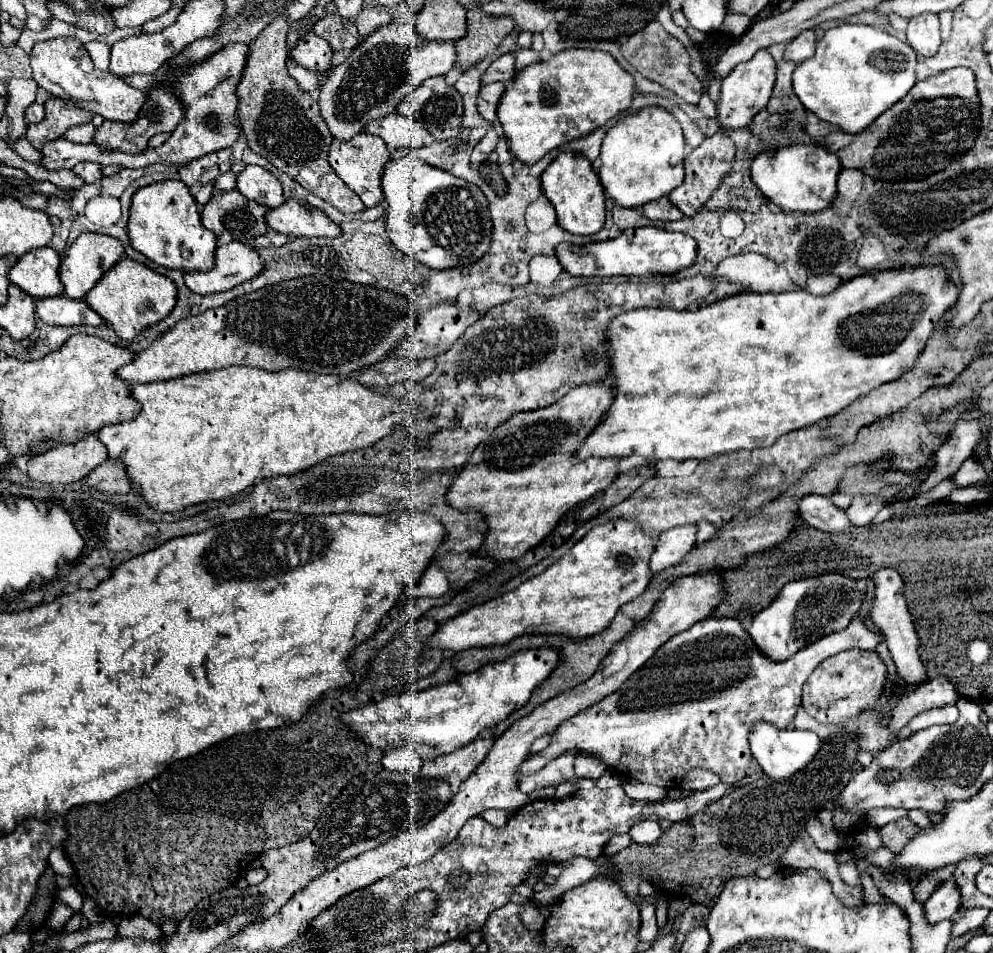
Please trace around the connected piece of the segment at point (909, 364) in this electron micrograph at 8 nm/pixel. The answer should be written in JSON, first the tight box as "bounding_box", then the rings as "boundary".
{"bounding_box":[577,266,957,460],"boundary":[[[919,266],[913,272],[903,270],[869,270],[869,274],[857,276],[849,282],[843,282],[835,292],[825,296],[813,296],[807,290],[793,290],[793,292],[767,292],[767,294],[755,294],[755,292],[741,292],[735,296],[727,296],[719,302],[713,302],[709,306],[703,306],[699,310],[671,310],[671,308],[637,308],[627,310],[619,314],[609,324],[609,342],[607,342],[607,358],[613,366],[613,382],[617,388],[615,402],[607,410],[603,422],[599,424],[599,430],[591,434],[585,444],[579,446],[577,458],[585,460],[589,456],[599,458],[627,458],[627,456],[641,456],[645,460],[705,460],[715,458],[719,454],[735,452],[735,450],[753,450],[753,448],[765,448],[773,446],[775,440],[791,430],[799,430],[805,426],[811,426],[819,420],[825,420],[829,416],[835,416],[843,408],[847,408],[851,402],[855,402],[859,396],[869,394],[871,390],[879,388],[881,384],[887,384],[891,380],[901,378],[907,370],[913,368],[915,360],[925,348],[927,338],[931,336],[933,328],[943,320],[945,312],[957,302],[957,284],[951,280],[951,276],[939,268],[939,266]]]}

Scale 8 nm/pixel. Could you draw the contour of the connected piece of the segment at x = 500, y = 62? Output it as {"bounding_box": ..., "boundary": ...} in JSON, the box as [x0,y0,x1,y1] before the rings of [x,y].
{"bounding_box":[483,54,515,86],"boundary":[[[503,54],[493,60],[493,64],[483,74],[483,86],[493,82],[509,82],[515,76],[515,56]]]}

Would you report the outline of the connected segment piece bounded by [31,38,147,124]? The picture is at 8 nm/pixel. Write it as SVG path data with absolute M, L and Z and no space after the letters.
M53 38L37 42L31 50L31 68L37 86L45 88L53 96L71 100L75 106L91 114L99 114L105 120L131 124L137 120L141 106L147 102L147 92L125 84L121 78L115 78L109 72L97 70L85 46L73 38Z

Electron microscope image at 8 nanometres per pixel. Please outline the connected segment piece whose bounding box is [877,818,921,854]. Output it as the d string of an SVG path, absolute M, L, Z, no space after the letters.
M899 818L895 822L889 822L887 826L877 828L879 836L883 840L883 846L887 846L891 852L899 854L899 850L903 850L903 846L915 836L919 834L919 826L915 826L909 818Z

